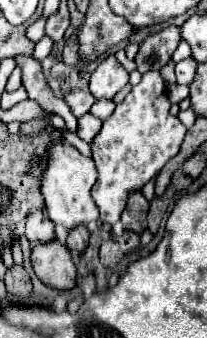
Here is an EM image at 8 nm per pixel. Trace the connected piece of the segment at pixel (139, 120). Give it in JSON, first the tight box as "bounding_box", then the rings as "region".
{"bounding_box":[90,70,186,224],"region":[[[158,70],[142,74],[140,84],[132,86],[130,94],[116,106],[104,120],[102,130],[90,142],[92,158],[96,162],[98,180],[92,188],[92,198],[100,208],[100,220],[114,224],[126,208],[130,190],[142,188],[148,180],[156,178],[162,166],[178,154],[186,126],[170,114],[170,100],[166,84]]]}

